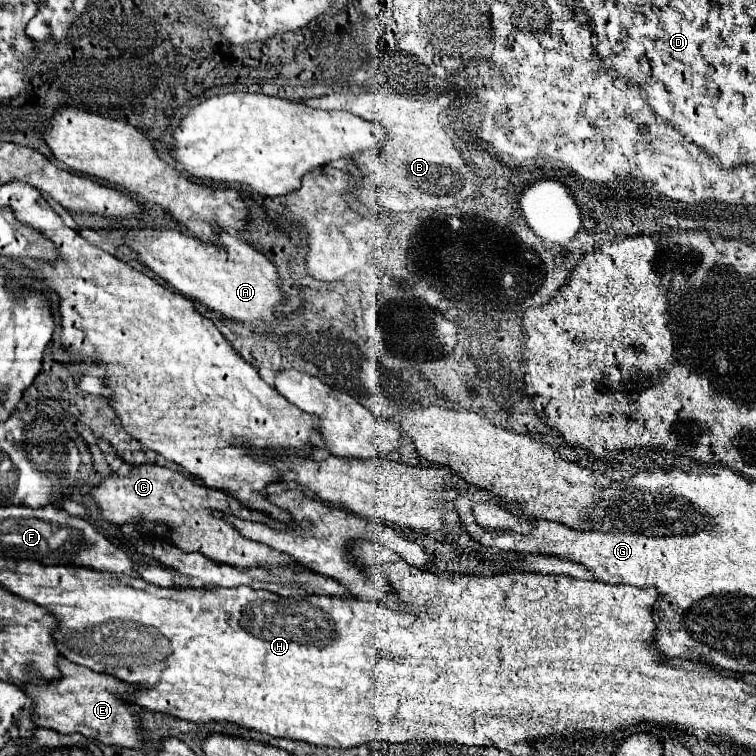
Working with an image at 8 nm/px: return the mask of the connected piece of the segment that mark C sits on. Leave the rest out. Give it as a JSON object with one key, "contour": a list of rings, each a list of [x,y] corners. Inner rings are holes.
{"contour":[[[139,464],[139,466],[131,466],[125,476],[111,474],[101,484],[93,486],[89,494],[99,506],[105,522],[125,524],[131,522],[133,518],[149,518],[149,520],[161,518],[161,522],[165,522],[171,528],[169,542],[173,542],[185,552],[201,552],[211,560],[225,562],[239,568],[257,566],[257,564],[279,566],[281,562],[293,562],[291,558],[285,558],[285,554],[277,554],[277,550],[271,550],[265,544],[257,544],[257,542],[249,542],[247,538],[241,538],[241,534],[237,534],[237,530],[233,530],[227,522],[221,522],[211,516],[211,510],[221,510],[251,522],[267,522],[265,512],[245,508],[237,500],[229,498],[229,494],[225,494],[223,490],[207,488],[181,472],[161,468],[155,464]]]}

